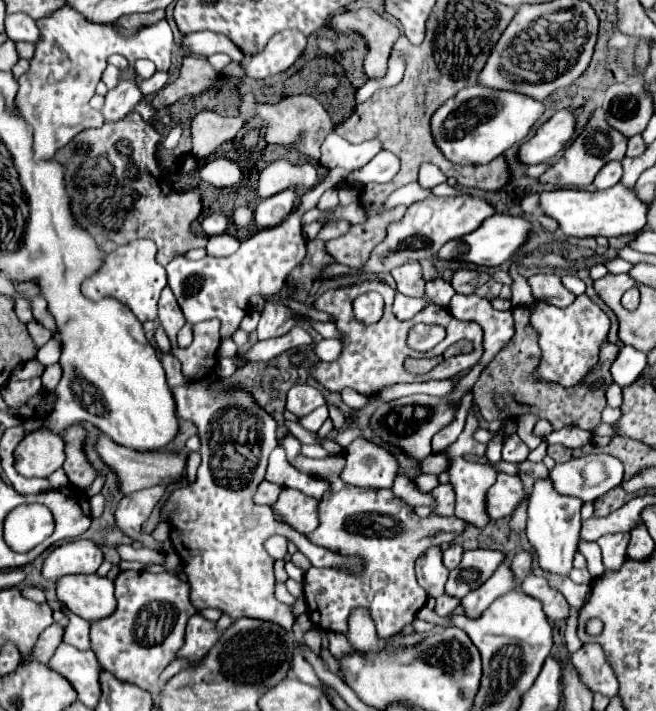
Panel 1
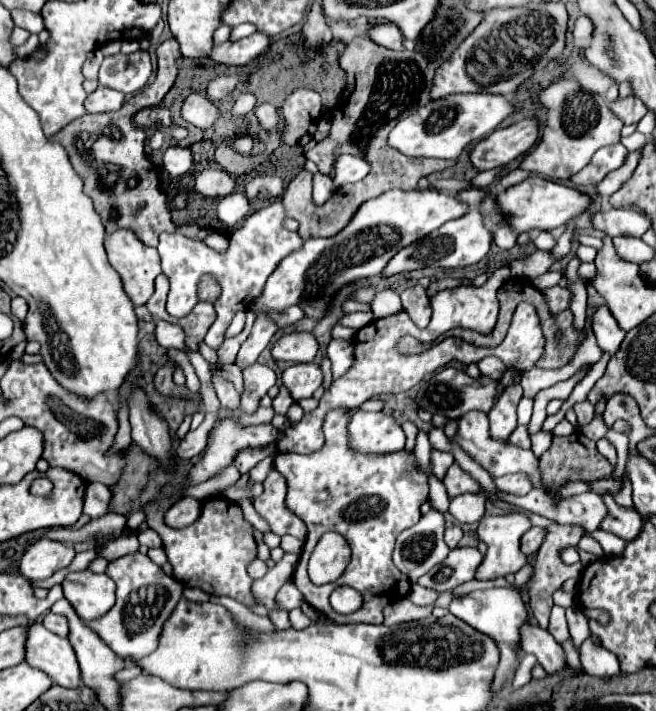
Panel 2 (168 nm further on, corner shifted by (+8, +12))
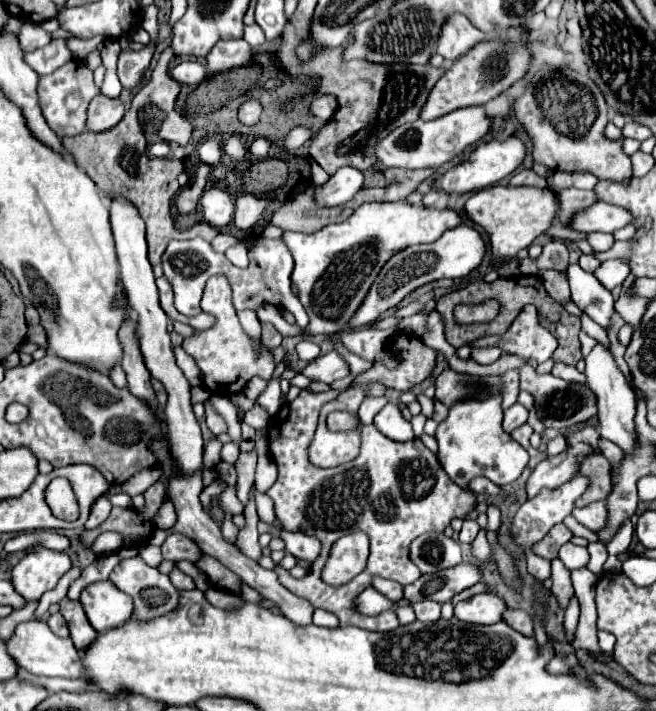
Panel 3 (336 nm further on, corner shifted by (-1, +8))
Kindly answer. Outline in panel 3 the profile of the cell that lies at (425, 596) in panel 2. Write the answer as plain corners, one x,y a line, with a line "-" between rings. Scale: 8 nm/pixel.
422,600
418,604
414,604
414,612
416,612
416,618
424,624
430,624
434,620
440,618
440,604
434,604
430,600

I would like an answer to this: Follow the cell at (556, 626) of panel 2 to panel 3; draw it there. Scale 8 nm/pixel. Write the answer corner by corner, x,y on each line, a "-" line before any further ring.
560,558
550,560
552,564
552,594
556,594
562,608
568,606
570,596
574,594
574,588
570,584
570,570
562,564

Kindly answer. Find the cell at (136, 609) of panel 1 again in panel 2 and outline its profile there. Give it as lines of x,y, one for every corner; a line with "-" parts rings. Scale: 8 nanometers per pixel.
133,552
109,562
105,574
117,584
117,602
105,616
85,624
97,632
97,636
119,658
137,662
157,648
163,626
183,596
183,584
177,584
173,576
167,576
161,566
153,564
149,556
141,552

